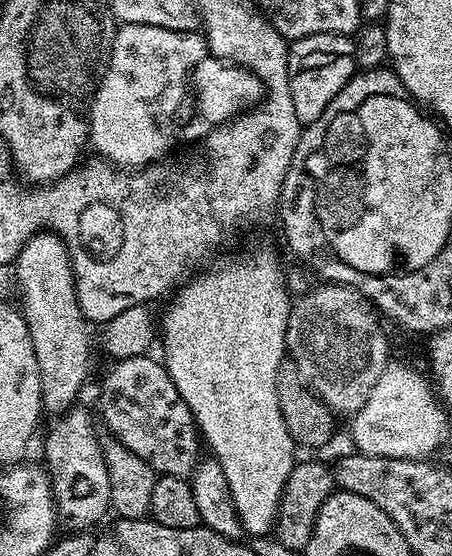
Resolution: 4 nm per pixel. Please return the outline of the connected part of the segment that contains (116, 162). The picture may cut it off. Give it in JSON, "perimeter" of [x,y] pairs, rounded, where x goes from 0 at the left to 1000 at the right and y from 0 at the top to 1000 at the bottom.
{"perimeter":[[[268,43],[250,59],[241,113],[192,196],[197,259],[215,272],[208,275],[261,306],[327,302],[363,290],[398,252],[442,254],[462,239],[465,227],[496,223],[535,196],[575,187],[580,147],[549,126],[527,122],[507,129],[507,158],[469,167],[471,189],[454,209],[456,223],[436,209],[420,216],[400,209],[409,180],[423,173],[409,158],[409,137],[460,92],[442,56],[389,58],[361,47]]]}

